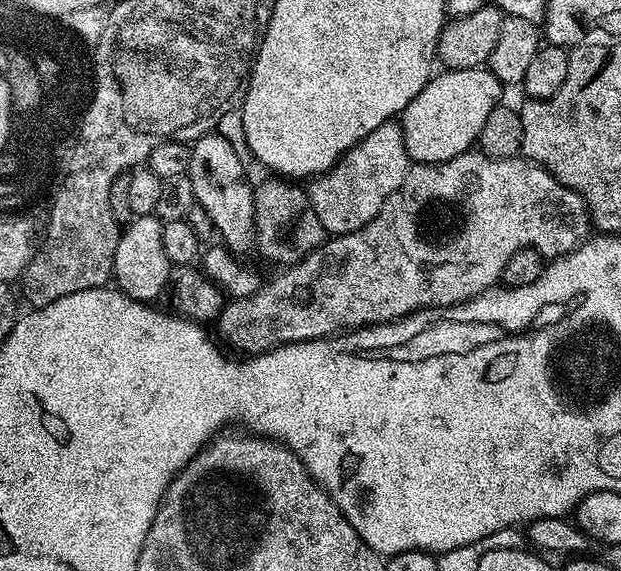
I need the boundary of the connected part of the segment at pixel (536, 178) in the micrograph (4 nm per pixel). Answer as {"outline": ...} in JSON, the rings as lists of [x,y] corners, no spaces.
{"outline":[[[468,151],[436,165],[415,163],[408,168],[401,187],[397,187],[397,191],[393,191],[393,195],[389,195],[389,199],[385,199],[381,211],[377,211],[375,218],[369,223],[365,223],[365,227],[352,233],[340,233],[324,240],[323,244],[308,257],[279,271],[283,273],[277,274],[268,285],[267,282],[260,284],[259,290],[253,295],[228,300],[217,318],[220,337],[218,340],[228,350],[236,349],[236,351],[231,350],[236,354],[254,355],[267,353],[279,345],[288,345],[294,341],[312,341],[318,337],[333,337],[352,329],[365,329],[369,325],[384,325],[386,321],[400,321],[410,313],[434,311],[449,305],[461,305],[465,301],[473,300],[478,293],[484,293],[485,290],[498,286],[509,259],[513,259],[513,255],[517,255],[522,249],[536,249],[545,259],[563,257],[588,240],[592,229],[591,214],[587,211],[587,205],[584,203],[582,195],[561,184],[548,169],[534,165],[522,156],[495,161],[481,152]]]}

